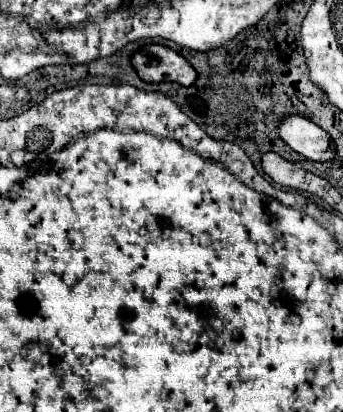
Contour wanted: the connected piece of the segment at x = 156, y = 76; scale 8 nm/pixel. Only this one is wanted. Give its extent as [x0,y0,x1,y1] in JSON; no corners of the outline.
[133,45,197,87]

